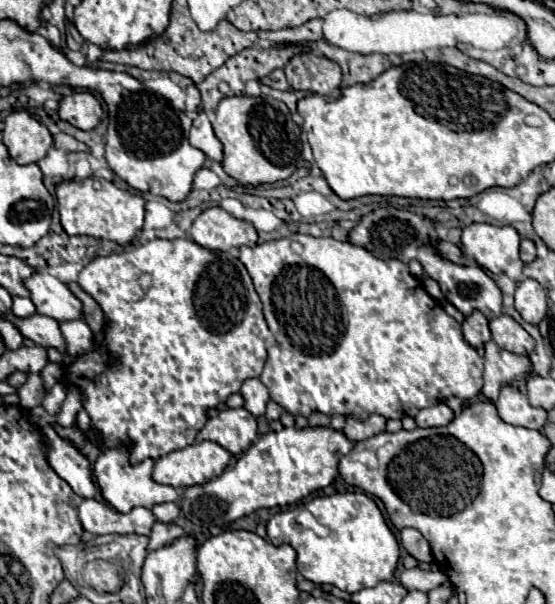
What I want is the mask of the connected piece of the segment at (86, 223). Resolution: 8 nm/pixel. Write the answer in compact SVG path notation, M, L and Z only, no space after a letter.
M70 179L56 187L56 199L60 209L60 221L68 235L90 235L96 239L108 239L120 245L128 245L144 225L146 201L126 189L118 189L112 181L102 179L102 189L94 189L92 179Z

